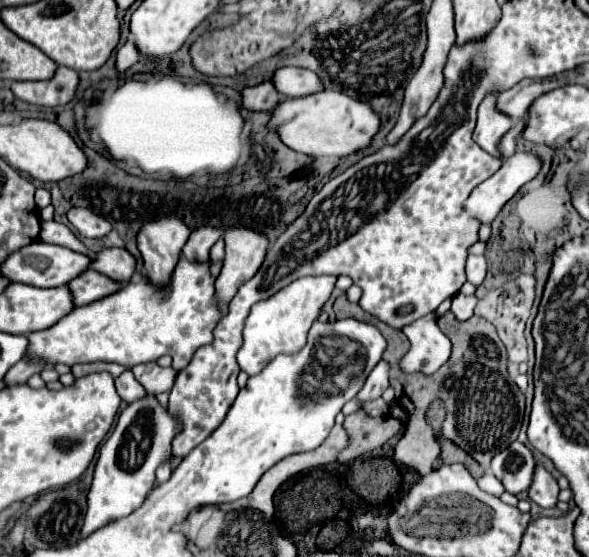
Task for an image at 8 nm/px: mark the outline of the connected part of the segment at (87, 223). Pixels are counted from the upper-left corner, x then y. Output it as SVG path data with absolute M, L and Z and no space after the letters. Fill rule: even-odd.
M71 208L67 212L67 218L85 238L103 238L111 230L111 224L107 224L107 220L103 220L87 208Z

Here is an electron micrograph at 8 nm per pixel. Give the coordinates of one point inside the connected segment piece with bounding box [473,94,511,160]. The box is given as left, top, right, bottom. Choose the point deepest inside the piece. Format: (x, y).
(491, 125)

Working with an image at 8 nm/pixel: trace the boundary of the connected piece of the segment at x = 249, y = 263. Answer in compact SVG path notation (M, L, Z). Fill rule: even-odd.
M231 226L225 236L225 264L215 282L217 300L227 314L227 306L235 296L239 284L247 282L261 268L265 250L269 246L267 236L245 226Z

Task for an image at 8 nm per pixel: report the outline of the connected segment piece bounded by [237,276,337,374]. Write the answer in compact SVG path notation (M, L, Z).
M307 276L291 282L287 288L281 288L275 296L255 304L245 320L243 344L237 352L237 362L243 372L259 374L277 354L287 352L287 348L299 350L305 340L311 324L321 314L323 304L329 300L337 278L335 276Z

